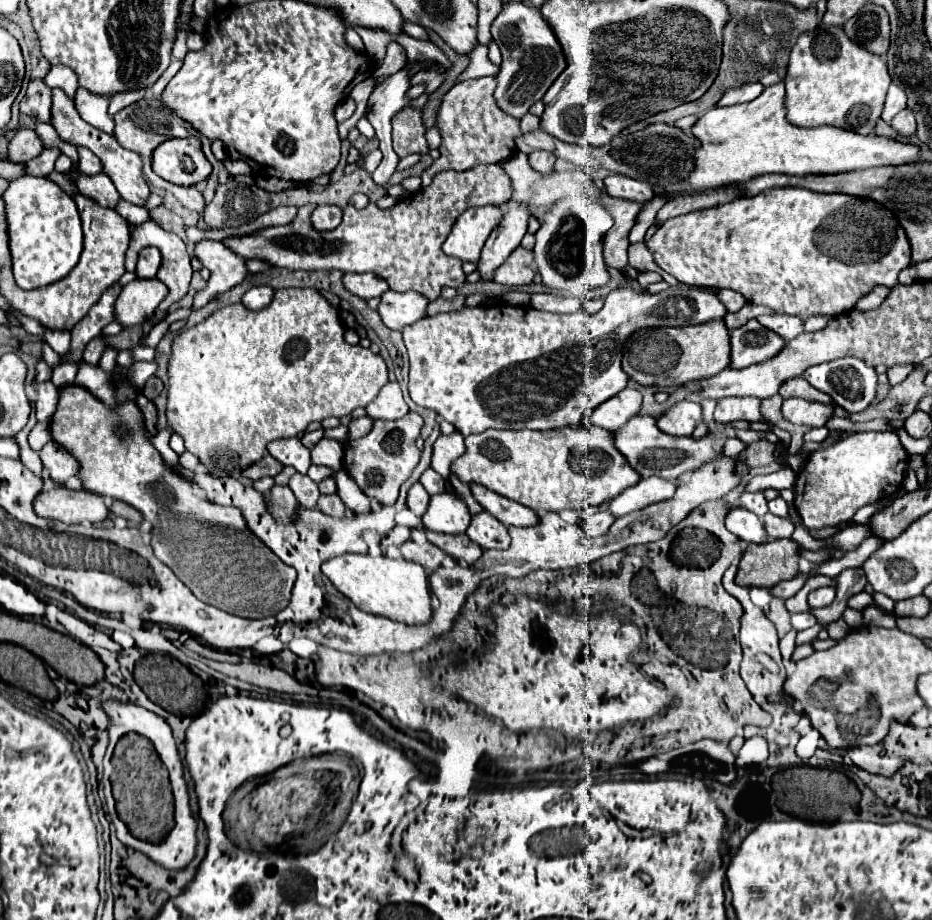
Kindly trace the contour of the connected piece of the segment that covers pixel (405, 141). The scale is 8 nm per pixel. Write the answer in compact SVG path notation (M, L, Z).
M406 108L394 116L394 130L392 130L392 148L398 158L404 158L414 152L428 152L426 142L426 128L422 122L422 112L414 108Z

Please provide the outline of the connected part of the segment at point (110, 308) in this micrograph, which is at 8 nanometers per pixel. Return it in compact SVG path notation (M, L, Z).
M112 284L104 296L98 300L88 314L70 330L72 332L72 352L70 356L62 356L62 362L74 362L82 360L82 352L86 344L100 334L100 330L114 321L114 304L118 294L122 290L122 284Z

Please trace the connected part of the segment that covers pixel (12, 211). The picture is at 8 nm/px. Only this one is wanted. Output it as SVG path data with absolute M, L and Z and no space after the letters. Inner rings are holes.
M20 176L10 182L6 192L8 244L14 280L22 290L48 286L64 278L82 252L82 224L76 202L48 178Z

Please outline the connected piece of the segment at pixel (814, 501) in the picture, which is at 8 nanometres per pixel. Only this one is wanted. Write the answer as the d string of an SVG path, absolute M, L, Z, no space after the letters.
M838 430L836 434L840 434L840 438L834 444L824 444L808 454L802 472L796 476L794 506L808 528L838 526L840 522L846 522L864 504L896 494L906 474L908 452L894 432L856 434Z

